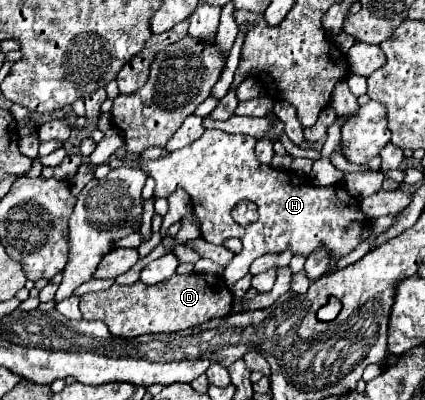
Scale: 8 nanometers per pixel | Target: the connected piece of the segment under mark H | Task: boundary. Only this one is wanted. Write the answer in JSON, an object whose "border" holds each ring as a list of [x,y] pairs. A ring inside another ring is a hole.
{"border":[[[210,129],[210,131],[204,131],[204,135],[198,141],[194,141],[192,145],[178,149],[174,153],[168,153],[166,157],[148,161],[142,157],[126,155],[126,157],[122,157],[122,161],[140,163],[140,169],[156,181],[156,197],[168,197],[176,189],[188,191],[192,197],[194,213],[200,219],[200,231],[202,231],[204,241],[222,245],[228,237],[240,237],[244,249],[240,255],[236,255],[226,265],[226,271],[224,271],[224,281],[228,285],[234,285],[242,275],[248,275],[250,263],[264,253],[292,251],[292,253],[300,253],[300,255],[308,257],[314,249],[318,249],[320,245],[326,245],[332,253],[330,267],[334,267],[340,257],[344,257],[346,253],[350,253],[352,249],[356,249],[360,245],[360,233],[368,221],[368,217],[360,211],[360,201],[356,197],[352,197],[340,183],[330,185],[330,187],[316,187],[306,177],[296,177],[292,171],[278,171],[278,169],[272,169],[270,165],[260,163],[254,155],[254,143],[256,143],[256,139],[250,135],[230,135],[230,133],[224,133],[218,129]],[[244,199],[254,201],[258,205],[258,213],[260,213],[258,221],[252,225],[246,225],[246,227],[238,225],[230,217],[230,211],[236,207],[236,203],[244,201]]]}

